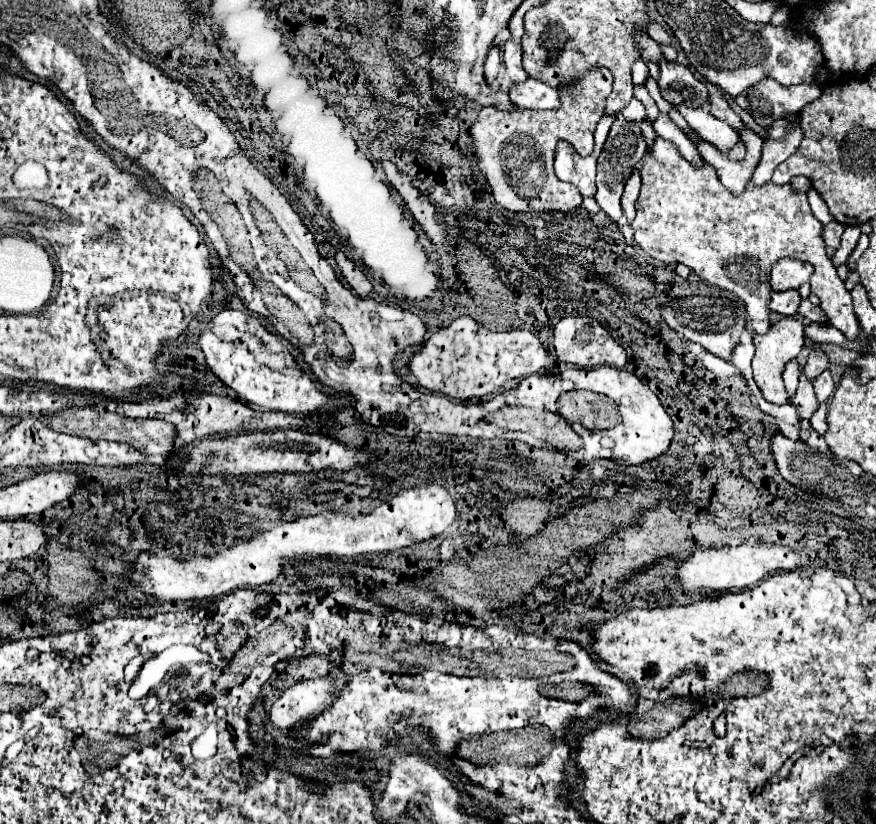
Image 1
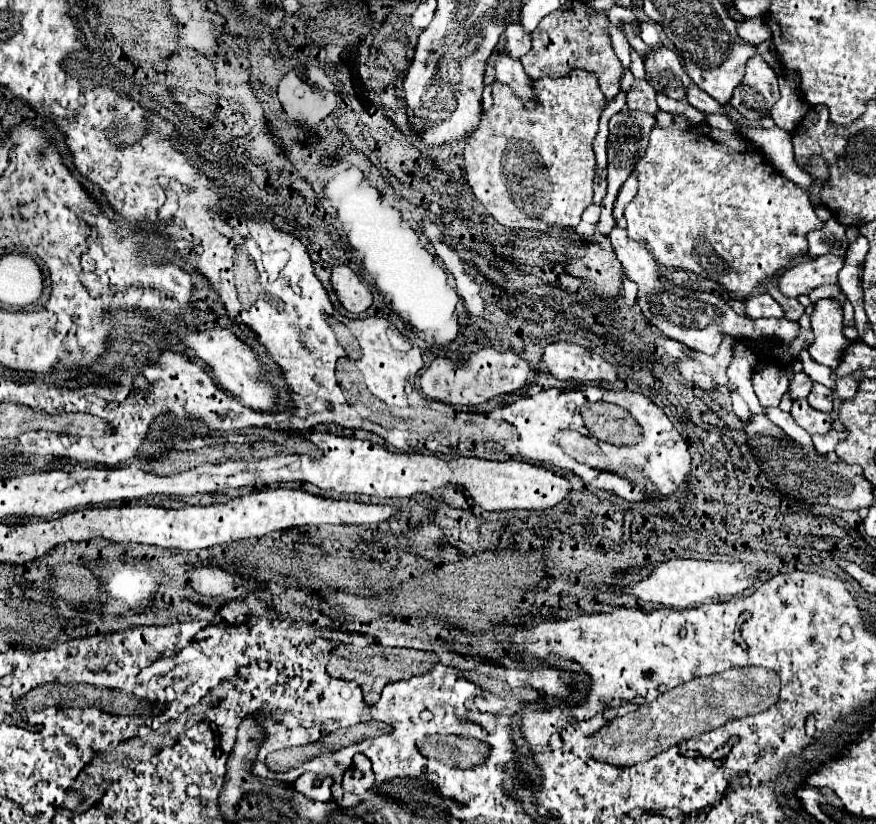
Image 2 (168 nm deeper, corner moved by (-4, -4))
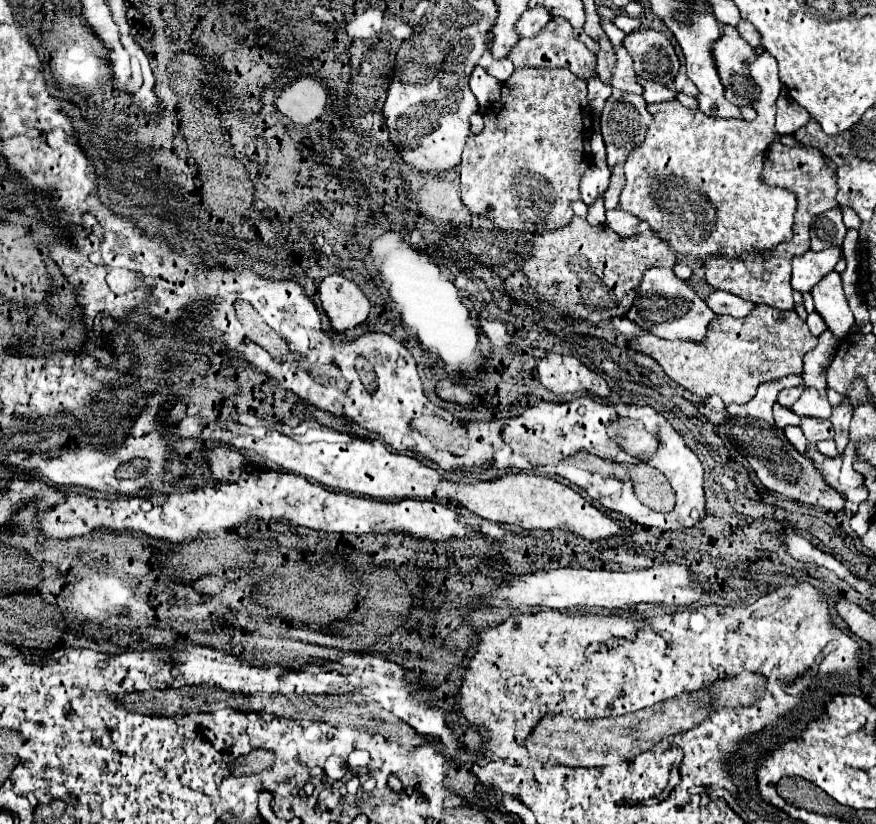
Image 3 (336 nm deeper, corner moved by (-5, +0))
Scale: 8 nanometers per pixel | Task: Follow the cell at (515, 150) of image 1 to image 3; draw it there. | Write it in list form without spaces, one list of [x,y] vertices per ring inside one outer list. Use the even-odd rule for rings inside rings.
[[[519,68],[513,72],[513,76],[503,84],[503,92],[499,102],[495,102],[489,112],[483,116],[485,128],[479,134],[469,134],[465,150],[461,154],[459,164],[459,192],[461,200],[473,214],[487,216],[493,224],[497,224],[503,230],[521,230],[521,232],[545,232],[545,230],[557,230],[571,222],[573,210],[569,208],[571,200],[579,200],[579,180],[583,172],[587,170],[591,162],[591,148],[589,148],[589,134],[591,134],[591,116],[589,116],[589,104],[587,104],[587,84],[585,80],[573,76],[567,68]]]

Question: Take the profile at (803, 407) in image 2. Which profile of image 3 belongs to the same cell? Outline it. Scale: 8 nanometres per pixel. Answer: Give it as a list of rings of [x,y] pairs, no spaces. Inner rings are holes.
[[[803,418],[801,430],[803,430],[807,442],[819,442],[819,440],[831,440],[833,438],[833,424],[829,420]]]

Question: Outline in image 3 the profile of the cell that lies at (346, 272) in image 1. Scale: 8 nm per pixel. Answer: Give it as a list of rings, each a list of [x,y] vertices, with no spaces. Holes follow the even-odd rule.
[[[331,274],[321,280],[319,298],[335,334],[345,334],[347,330],[363,324],[371,308],[361,288],[341,274]]]

